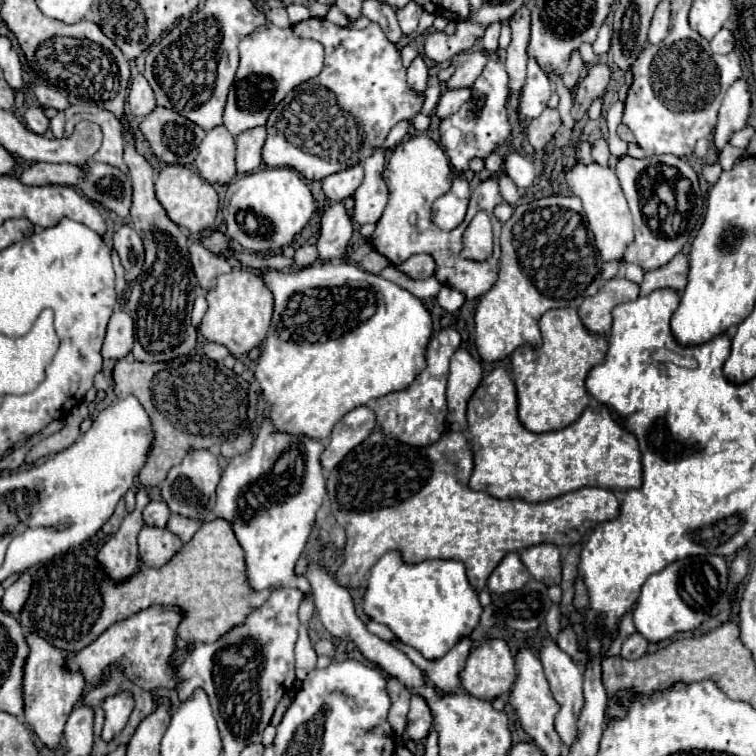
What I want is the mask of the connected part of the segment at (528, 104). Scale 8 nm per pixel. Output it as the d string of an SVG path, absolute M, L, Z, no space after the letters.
M529 59L527 81L519 97L519 115L527 119L535 119L537 115L541 115L543 109L547 107L551 91L553 91L553 85L547 79L547 75L539 69L535 59Z

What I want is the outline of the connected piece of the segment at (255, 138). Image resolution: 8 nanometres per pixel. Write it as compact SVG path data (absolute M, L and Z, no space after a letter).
M255 127L249 131L243 131L235 143L237 143L237 173L249 173L255 169L261 169L263 159L261 159L261 149L265 143L265 127Z

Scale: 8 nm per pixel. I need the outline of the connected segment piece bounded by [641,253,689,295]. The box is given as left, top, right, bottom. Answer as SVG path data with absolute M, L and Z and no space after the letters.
M677 253L667 265L645 273L645 279L641 283L641 295L647 295L663 287L683 291L687 285L687 275L689 275L689 261L683 253Z

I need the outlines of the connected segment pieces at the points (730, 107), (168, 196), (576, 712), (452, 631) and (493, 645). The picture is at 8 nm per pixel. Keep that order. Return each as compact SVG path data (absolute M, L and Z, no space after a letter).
M741 77L727 89L721 109L719 109L719 119L717 119L717 127L715 127L717 151L721 151L721 147L727 145L731 133L745 127L747 117L749 117L749 105L751 105L749 83Z
M167 165L161 169L155 181L155 191L169 219L185 227L191 235L201 235L213 225L217 217L217 209L219 209L219 197L217 197L217 191L205 179L201 179L197 171L189 167L181 167L181 165Z
M543 639L543 649L541 649L539 657L541 657L541 663L545 667L545 677L549 681L551 693L553 693L555 701L561 705L561 709L555 717L555 731L559 733L561 743L571 747L571 743L577 739L577 719L579 719L581 707L585 703L585 699L583 699L583 671L551 639Z
M387 551L369 571L365 595L363 595L363 611L373 621L387 625L399 641L417 649L425 659L439 659L449 651L459 639L471 635L477 627L483 607L477 599L477 591L469 585L465 575L465 565L455 559L431 559L409 565L401 551Z
M489 639L485 643L479 643L467 657L465 667L459 673L461 689L465 689L469 695L483 699L483 701L493 701L495 697L507 695L513 687L513 681L517 677L515 671L515 661L509 651L509 645L503 639Z

